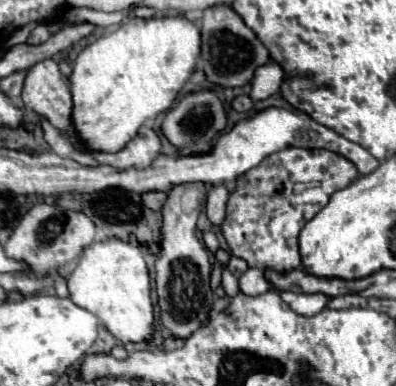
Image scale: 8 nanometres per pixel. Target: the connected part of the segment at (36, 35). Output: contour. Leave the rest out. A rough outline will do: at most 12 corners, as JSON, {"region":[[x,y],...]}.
{"region":[[37,25],[27,43],[39,45],[49,39],[49,29]]}

